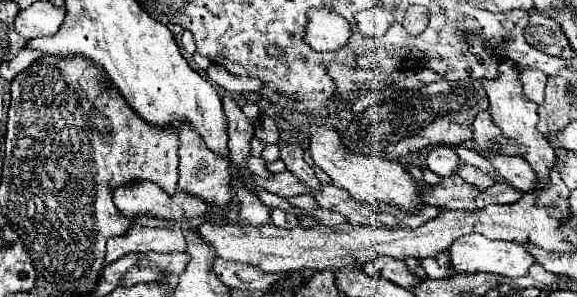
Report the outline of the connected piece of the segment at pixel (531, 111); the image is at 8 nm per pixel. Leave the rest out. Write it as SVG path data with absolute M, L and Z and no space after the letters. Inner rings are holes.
M504 59L498 67L500 75L498 79L490 81L490 79L482 79L482 85L488 93L488 99L490 99L490 115L492 115L492 121L494 125L498 125L498 129L502 129L502 135L510 141L514 141L516 145L522 145L526 149L526 153L522 153L522 159L526 159L530 163L530 167L536 171L536 185L538 189L544 187L546 183L550 183L550 171L556 163L556 155L554 155L554 149L552 145L546 141L546 137L542 133L538 133L536 125L538 125L538 105L530 103L524 93L522 93L522 85L520 85L520 79L518 79L518 69L512 61Z

